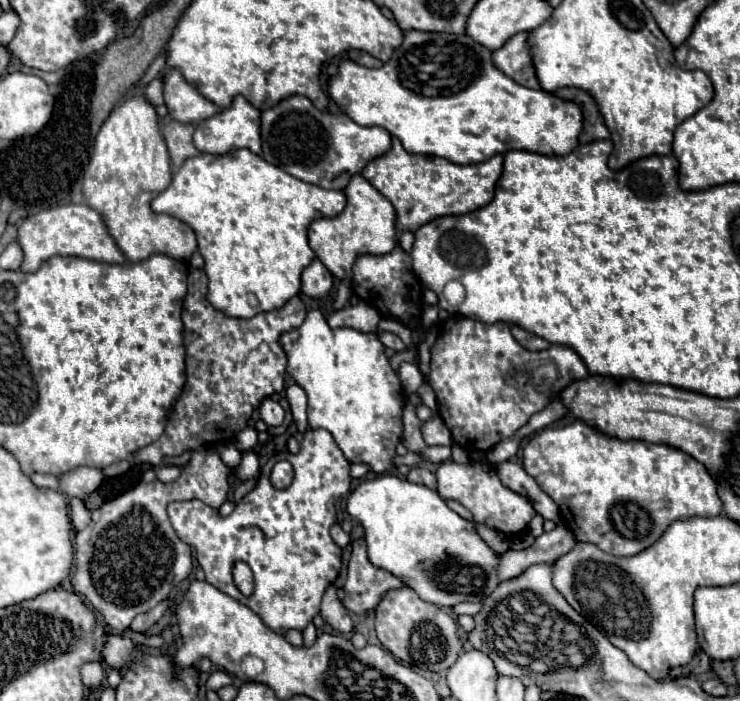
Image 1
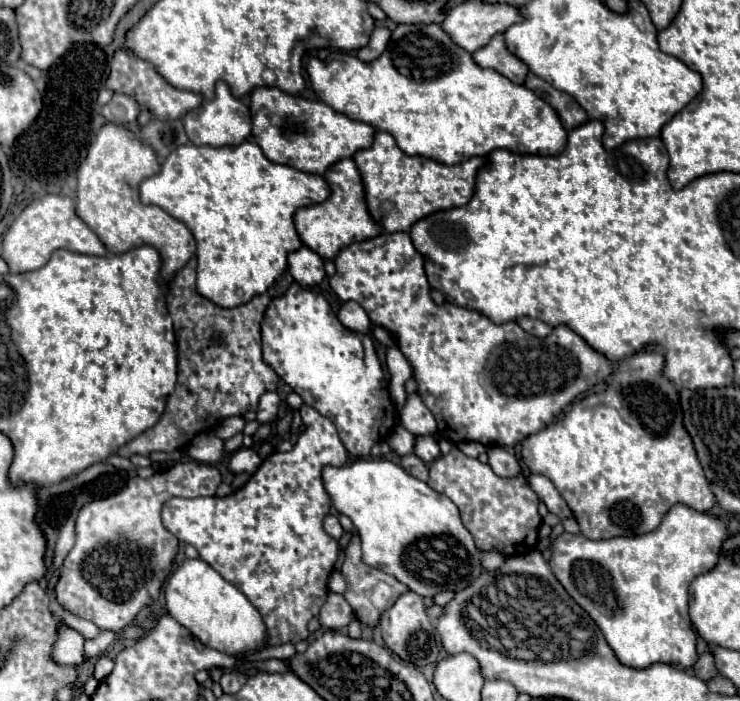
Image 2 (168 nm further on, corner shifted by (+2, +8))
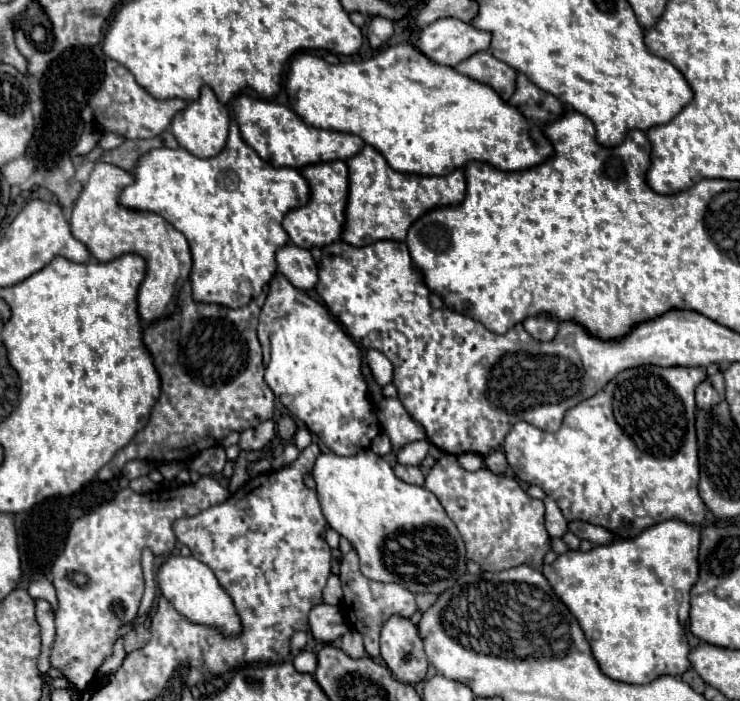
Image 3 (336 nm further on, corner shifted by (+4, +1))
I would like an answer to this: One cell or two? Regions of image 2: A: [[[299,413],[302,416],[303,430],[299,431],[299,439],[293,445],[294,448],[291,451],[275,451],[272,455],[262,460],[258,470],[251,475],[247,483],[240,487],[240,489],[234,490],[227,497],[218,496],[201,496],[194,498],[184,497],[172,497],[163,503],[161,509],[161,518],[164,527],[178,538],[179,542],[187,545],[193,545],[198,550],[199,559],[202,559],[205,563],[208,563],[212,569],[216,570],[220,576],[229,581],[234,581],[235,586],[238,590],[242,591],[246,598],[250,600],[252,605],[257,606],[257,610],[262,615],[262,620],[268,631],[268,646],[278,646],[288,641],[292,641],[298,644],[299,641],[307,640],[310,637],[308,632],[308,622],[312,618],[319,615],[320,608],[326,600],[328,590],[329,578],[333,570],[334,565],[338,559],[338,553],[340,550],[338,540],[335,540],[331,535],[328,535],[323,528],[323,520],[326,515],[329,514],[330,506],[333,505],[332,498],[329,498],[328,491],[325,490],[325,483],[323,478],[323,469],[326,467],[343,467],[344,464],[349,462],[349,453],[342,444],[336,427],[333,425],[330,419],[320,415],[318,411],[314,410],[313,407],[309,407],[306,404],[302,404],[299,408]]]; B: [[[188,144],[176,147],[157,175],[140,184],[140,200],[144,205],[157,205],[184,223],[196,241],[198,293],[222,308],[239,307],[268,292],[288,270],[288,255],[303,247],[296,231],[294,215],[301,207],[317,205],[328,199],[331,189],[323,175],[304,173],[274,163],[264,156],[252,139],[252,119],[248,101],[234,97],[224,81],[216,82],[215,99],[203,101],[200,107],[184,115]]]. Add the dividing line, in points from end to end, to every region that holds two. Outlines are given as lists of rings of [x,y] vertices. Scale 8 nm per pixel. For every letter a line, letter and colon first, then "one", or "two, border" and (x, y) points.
A: one
B: two, border (251, 139), (244, 140), (238, 144), (223, 146), (189, 142)

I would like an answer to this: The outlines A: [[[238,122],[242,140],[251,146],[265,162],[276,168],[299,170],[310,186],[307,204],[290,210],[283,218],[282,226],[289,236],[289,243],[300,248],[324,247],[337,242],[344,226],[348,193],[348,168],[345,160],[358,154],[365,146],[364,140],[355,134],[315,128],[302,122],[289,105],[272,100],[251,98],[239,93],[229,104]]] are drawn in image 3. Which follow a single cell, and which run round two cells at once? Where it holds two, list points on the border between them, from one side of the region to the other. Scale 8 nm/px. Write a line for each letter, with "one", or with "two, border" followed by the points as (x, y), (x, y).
A: two, border (344, 161), (341, 159), (323, 161), (316, 164), (303, 165), (298, 169)

